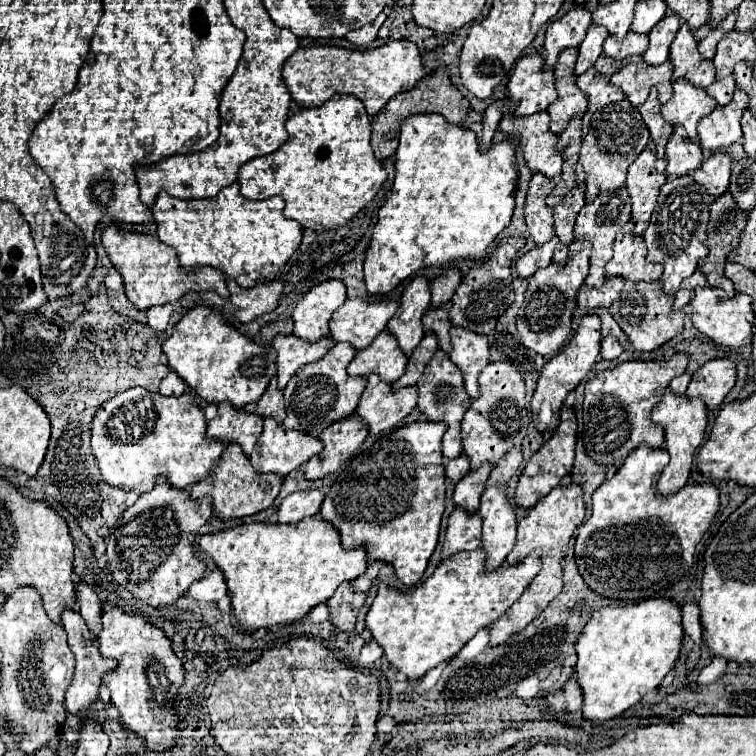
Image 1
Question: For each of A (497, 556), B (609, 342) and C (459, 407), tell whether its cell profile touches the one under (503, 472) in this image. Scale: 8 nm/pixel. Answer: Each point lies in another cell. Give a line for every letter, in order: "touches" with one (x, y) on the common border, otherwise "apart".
A: touches (496, 485)
B: apart
C: apart

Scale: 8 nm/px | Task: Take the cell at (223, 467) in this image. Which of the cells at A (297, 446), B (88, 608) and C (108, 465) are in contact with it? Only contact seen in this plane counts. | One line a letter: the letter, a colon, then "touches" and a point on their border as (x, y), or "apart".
A: touches (262, 472)
B: apart
C: touches (211, 471)

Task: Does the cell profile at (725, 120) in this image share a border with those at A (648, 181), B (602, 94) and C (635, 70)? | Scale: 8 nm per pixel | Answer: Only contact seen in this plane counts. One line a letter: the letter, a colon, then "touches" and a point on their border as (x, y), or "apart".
A: apart
B: apart
C: apart

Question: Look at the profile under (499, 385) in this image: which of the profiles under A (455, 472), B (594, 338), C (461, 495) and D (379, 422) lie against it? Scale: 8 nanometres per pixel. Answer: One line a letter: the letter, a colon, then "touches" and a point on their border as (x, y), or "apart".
A: touches (468, 459)
B: touches (529, 414)
C: touches (482, 464)
D: apart

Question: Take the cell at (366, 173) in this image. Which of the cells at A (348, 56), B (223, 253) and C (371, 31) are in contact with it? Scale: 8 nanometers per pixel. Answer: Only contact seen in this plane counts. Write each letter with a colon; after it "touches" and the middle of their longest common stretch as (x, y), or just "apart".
A: touches (340, 93)
B: touches (271, 196)
C: apart

